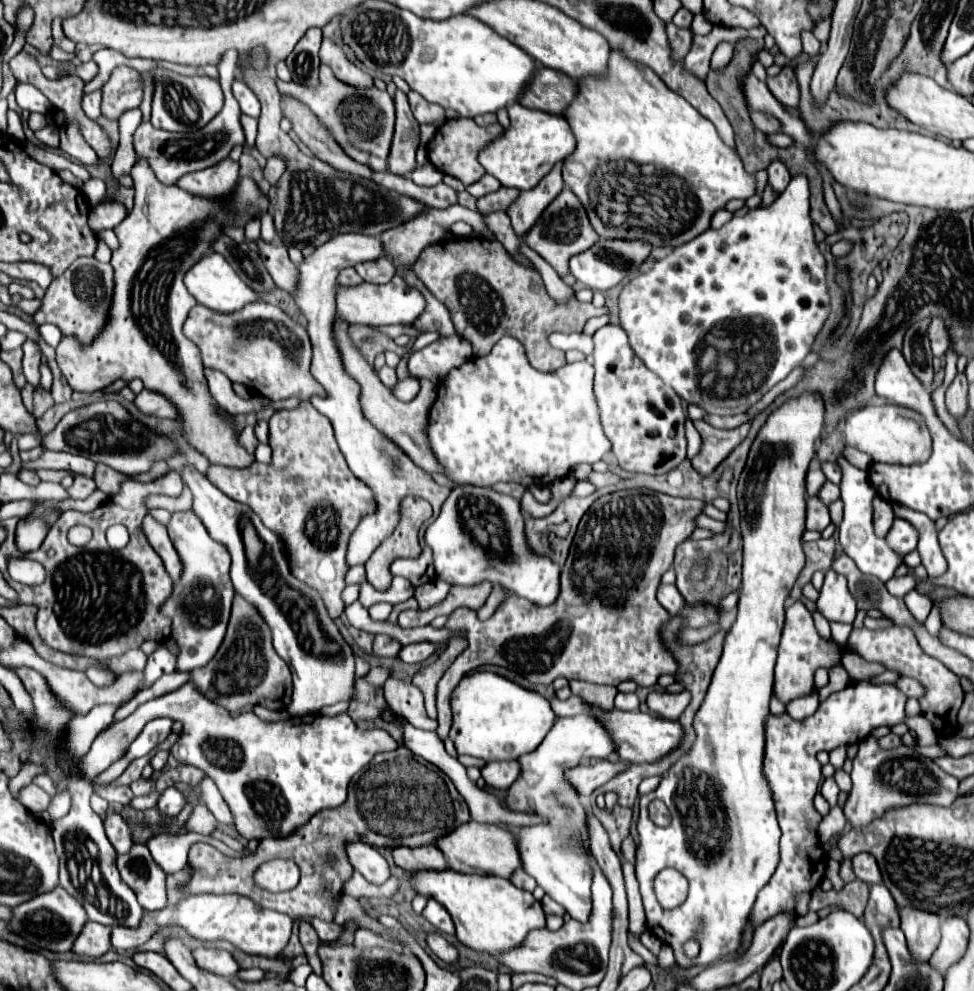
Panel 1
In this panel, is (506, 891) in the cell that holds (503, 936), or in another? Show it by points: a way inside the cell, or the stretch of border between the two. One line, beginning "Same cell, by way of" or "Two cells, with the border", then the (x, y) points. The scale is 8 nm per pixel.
Same cell, by way of (497, 916)

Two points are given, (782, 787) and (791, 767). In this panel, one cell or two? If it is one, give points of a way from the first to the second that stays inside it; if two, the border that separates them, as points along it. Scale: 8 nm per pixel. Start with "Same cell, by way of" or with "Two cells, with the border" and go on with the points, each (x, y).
Same cell, by way of (785, 777)

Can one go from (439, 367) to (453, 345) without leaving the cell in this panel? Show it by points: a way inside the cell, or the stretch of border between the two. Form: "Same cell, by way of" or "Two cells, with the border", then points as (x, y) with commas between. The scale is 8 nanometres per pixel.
Same cell, by way of (450, 357)

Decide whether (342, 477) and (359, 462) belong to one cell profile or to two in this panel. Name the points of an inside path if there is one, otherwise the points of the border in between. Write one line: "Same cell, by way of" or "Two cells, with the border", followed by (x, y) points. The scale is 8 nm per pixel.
Two cells, with the border (334, 432), (340, 452), (344, 455), (352, 474), (363, 480), (363, 483), (366, 483), (367, 487), (371, 488), (371, 491), (375, 494), (375, 502)

